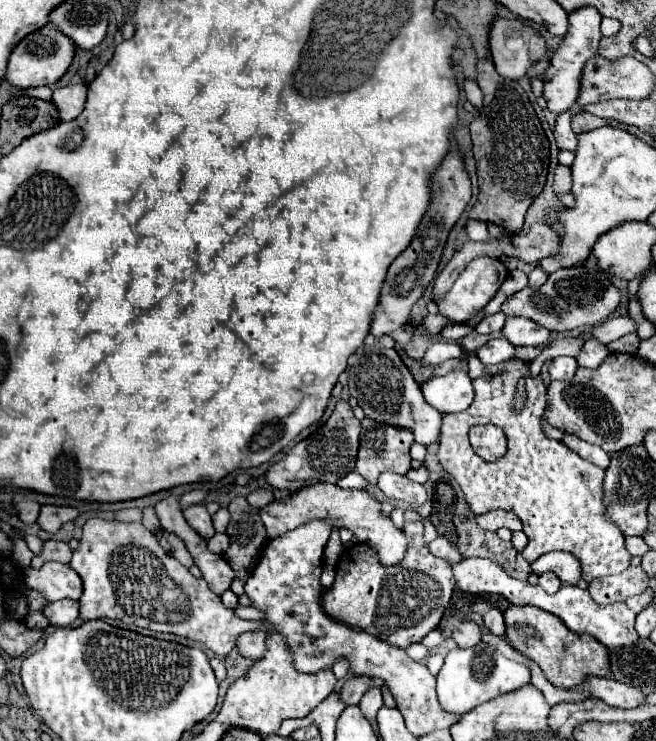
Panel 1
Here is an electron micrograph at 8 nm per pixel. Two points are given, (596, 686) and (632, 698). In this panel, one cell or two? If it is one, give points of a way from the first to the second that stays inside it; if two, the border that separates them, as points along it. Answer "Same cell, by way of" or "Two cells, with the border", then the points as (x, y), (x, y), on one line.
Same cell, by way of (613, 695), (628, 695)

